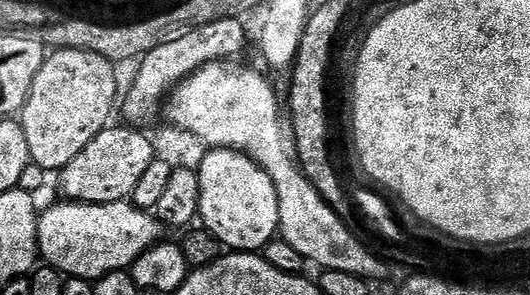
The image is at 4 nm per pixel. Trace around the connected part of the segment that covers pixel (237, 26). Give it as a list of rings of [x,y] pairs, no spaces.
[[[238,19],[208,23],[207,26],[193,29],[191,33],[184,33],[180,39],[172,39],[172,43],[164,43],[164,47],[156,47],[156,51],[141,58],[137,66],[138,74],[134,77],[134,86],[126,97],[126,117],[130,120],[127,122],[134,127],[152,124],[157,119],[158,112],[161,109],[163,112],[164,102],[171,90],[193,76],[198,69],[215,64],[219,59],[233,58],[230,57],[233,53],[240,52],[246,41],[242,23]]]

